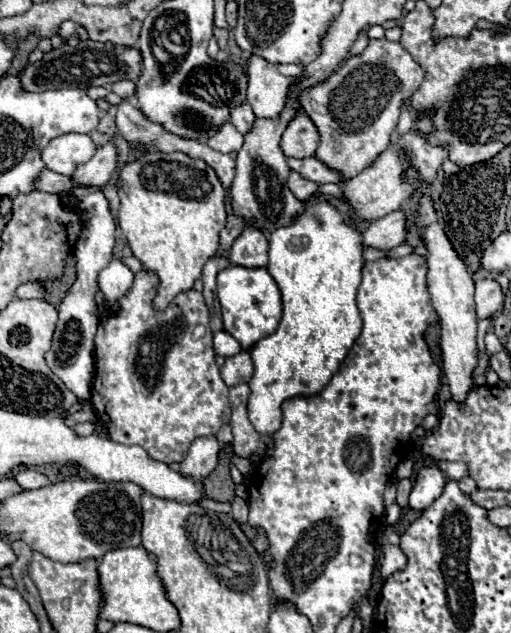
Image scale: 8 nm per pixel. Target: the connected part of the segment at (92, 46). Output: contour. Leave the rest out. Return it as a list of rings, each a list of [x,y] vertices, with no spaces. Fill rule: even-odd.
[[[92,40],[80,42],[76,48],[72,46],[60,46],[56,50],[50,50],[44,54],[44,58],[38,64],[28,66],[24,72],[20,72],[20,80],[24,88],[32,92],[44,92],[44,90],[58,90],[58,88],[90,88],[90,86],[106,86],[114,84],[118,80],[132,80],[136,82],[136,76],[140,76],[140,52],[134,48],[112,48],[110,44],[100,44]]]

